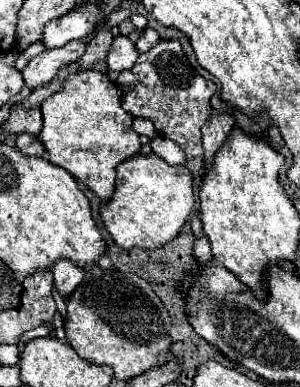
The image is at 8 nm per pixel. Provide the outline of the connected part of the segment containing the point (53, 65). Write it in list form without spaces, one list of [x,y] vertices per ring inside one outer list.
[[[71,41],[61,49],[51,49],[51,51],[43,51],[37,57],[33,57],[27,67],[21,71],[25,87],[29,89],[37,89],[47,85],[59,71],[59,67],[79,61],[81,55],[85,53],[85,43],[83,41]]]

